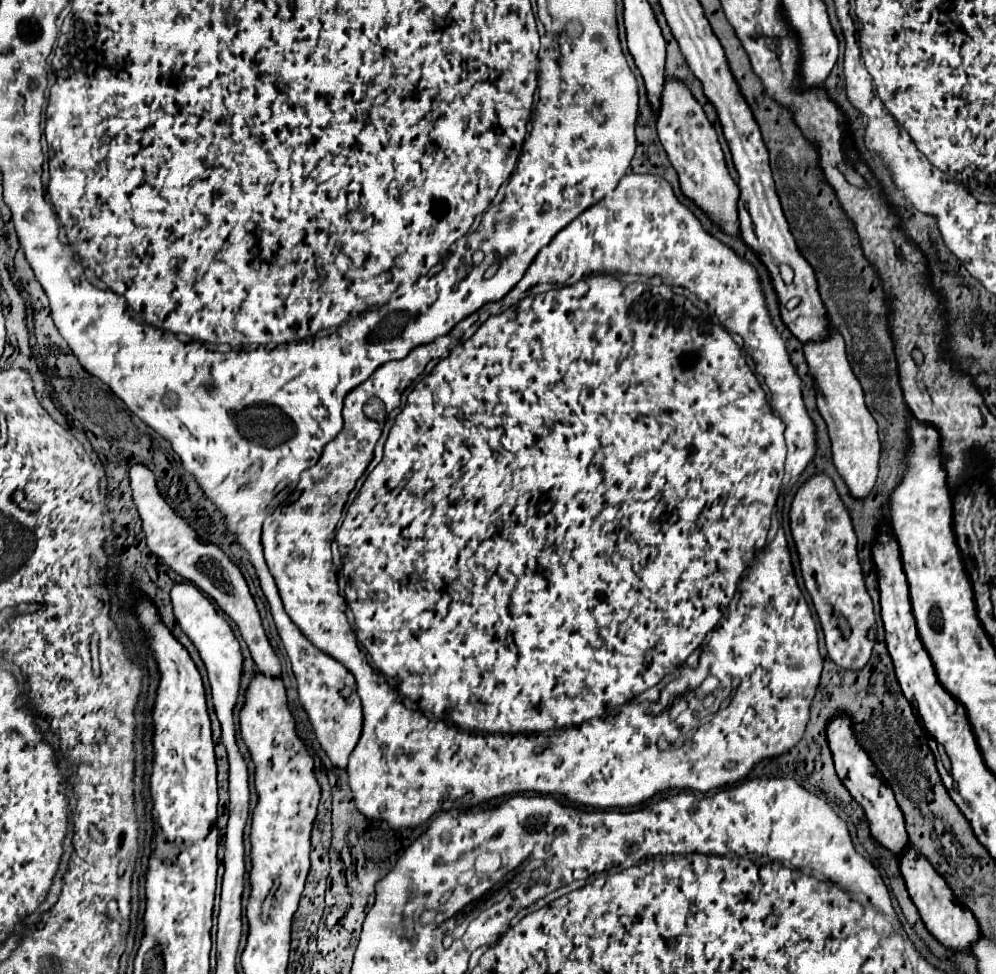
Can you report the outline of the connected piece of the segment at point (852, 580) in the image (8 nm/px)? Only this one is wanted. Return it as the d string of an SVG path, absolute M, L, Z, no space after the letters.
M824 472L810 476L794 494L790 504L790 530L798 550L804 586L812 596L826 636L830 660L846 670L864 668L874 646L874 638L868 638L870 630L876 626L874 608L858 564L856 534L848 510L844 508L834 482Z

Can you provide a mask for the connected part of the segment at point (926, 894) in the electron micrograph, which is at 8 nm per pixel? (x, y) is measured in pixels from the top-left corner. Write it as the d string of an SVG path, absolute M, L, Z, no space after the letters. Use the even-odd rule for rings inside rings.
M908 844L908 848L900 854L898 866L900 866L902 878L906 882L908 894L912 898L912 902L916 904L928 932L936 940L940 940L946 948L968 950L970 942L974 942L980 936L980 928L978 928L978 922L972 916L972 912L966 906L962 906L958 898L954 898L954 892L944 882L944 878L930 866L930 862L912 844Z

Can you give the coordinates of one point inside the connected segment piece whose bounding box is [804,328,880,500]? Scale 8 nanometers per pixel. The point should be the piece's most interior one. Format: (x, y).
(855, 446)

